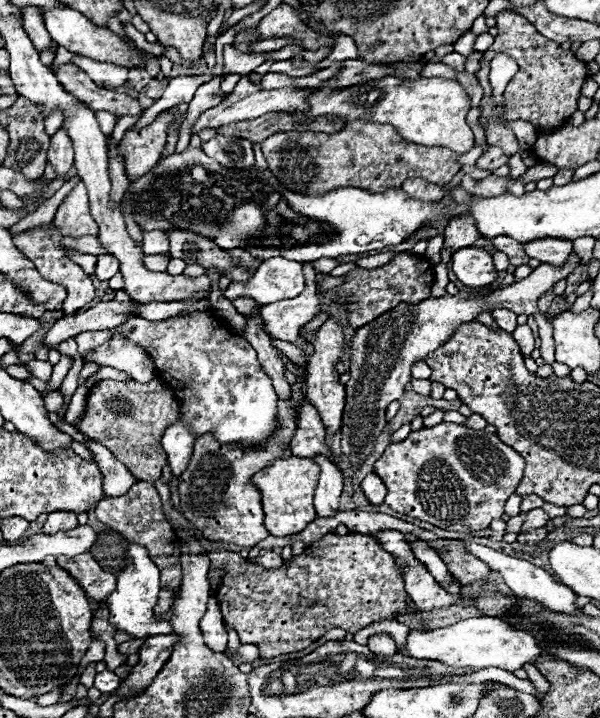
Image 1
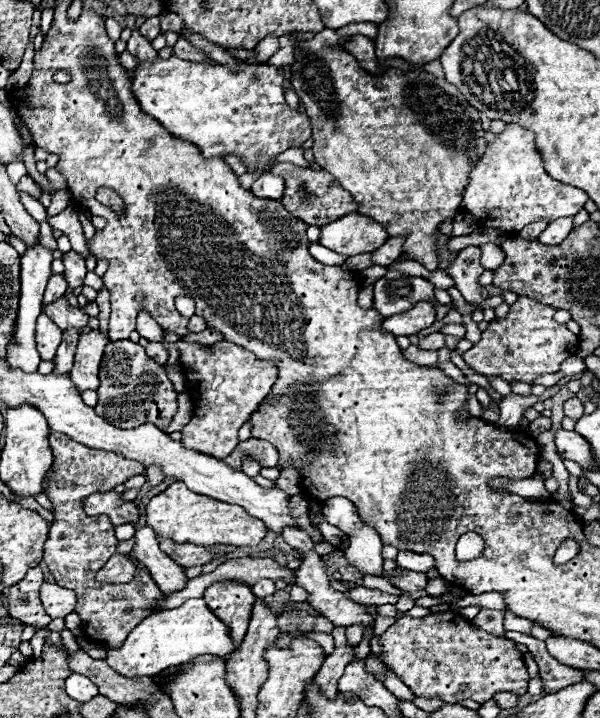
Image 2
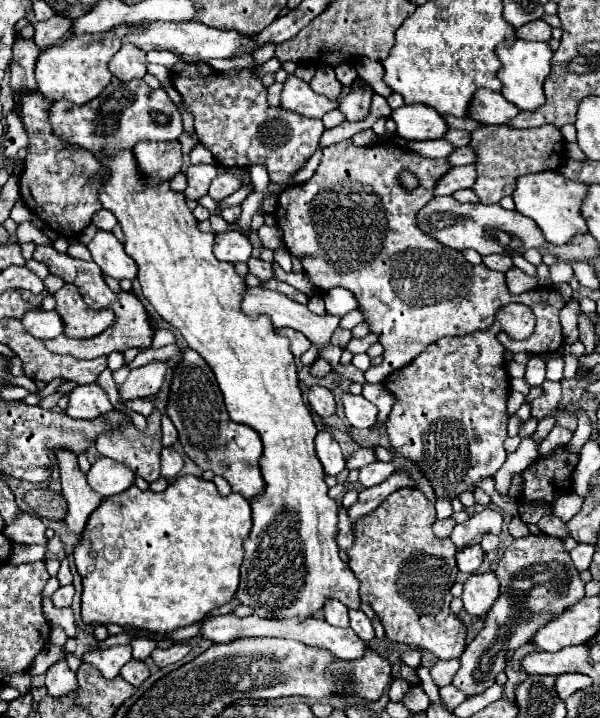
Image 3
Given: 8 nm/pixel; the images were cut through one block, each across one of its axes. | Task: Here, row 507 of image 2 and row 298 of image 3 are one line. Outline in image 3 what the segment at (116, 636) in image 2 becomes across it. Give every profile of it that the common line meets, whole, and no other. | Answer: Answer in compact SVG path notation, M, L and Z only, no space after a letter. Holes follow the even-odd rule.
M64 284L54 294L54 300L56 300L56 312L64 322L64 336L68 338L98 336L114 320L114 312L110 310L88 308L74 284Z

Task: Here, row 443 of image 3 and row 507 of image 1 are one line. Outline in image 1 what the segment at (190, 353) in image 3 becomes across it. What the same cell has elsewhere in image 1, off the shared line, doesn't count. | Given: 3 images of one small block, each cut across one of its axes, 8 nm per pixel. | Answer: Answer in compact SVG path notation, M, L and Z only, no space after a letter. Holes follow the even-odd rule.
M278 402L278 414L280 414L280 430L276 432L276 438L268 440L260 452L248 452L242 448L236 448L234 444L216 444L212 436L202 436L194 444L194 454L190 458L190 464L186 472L178 478L178 492L180 492L180 510L188 518L190 524L194 524L200 532L212 532L202 534L208 542L222 542L222 544L236 544L236 546L254 546L260 540L268 538L268 530L262 522L262 504L260 504L260 492L252 488L250 478L264 470L274 458L280 458L280 454L288 448L292 440L292 432L296 428L294 418L294 406L288 402Z

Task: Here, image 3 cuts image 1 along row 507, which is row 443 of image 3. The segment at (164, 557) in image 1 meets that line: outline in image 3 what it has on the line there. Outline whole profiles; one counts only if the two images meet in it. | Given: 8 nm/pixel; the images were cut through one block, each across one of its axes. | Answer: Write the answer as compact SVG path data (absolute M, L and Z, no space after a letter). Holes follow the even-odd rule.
M154 410L148 416L148 428L138 432L134 424L124 424L120 432L110 432L96 440L96 448L102 456L110 456L128 466L136 476L142 476L148 484L160 478L160 450L162 450L162 414Z

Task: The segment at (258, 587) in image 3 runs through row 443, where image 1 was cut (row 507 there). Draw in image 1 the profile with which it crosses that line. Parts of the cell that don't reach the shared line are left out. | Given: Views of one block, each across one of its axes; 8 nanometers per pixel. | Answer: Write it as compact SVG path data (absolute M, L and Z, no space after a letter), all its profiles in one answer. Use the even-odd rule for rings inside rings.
M276 458L268 468L260 470L252 476L252 484L258 488L264 506L264 524L268 532L276 538L284 538L290 534L302 532L314 518L314 488L320 476L320 468L310 458Z

